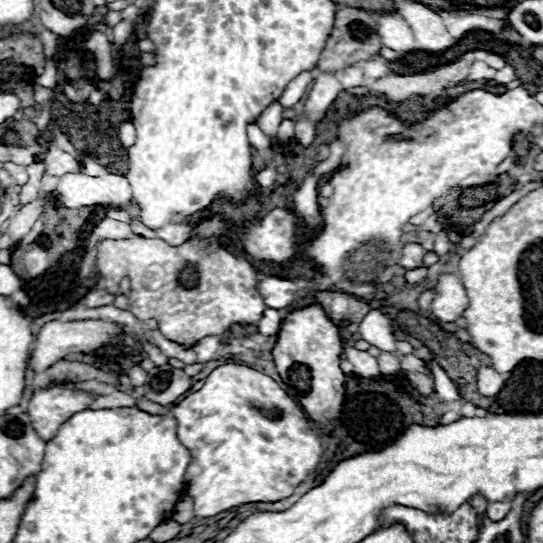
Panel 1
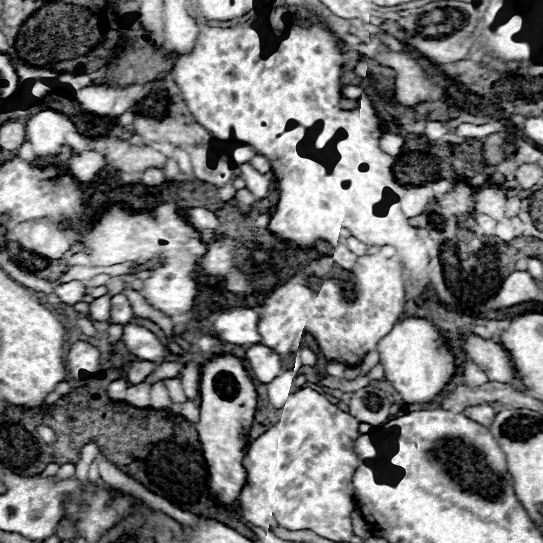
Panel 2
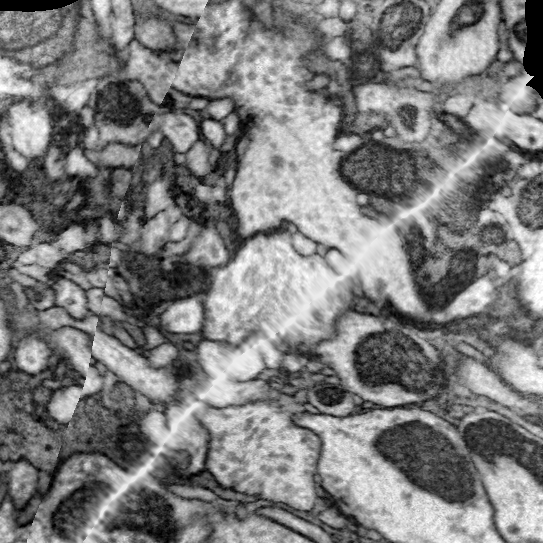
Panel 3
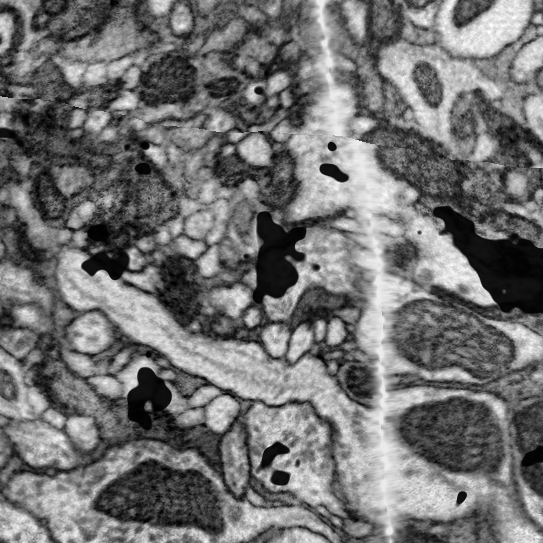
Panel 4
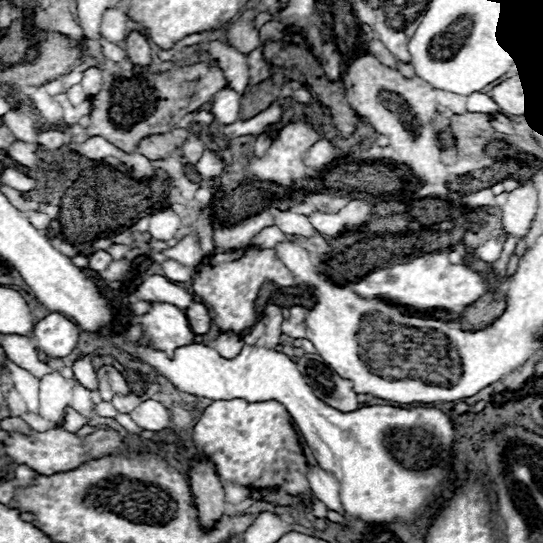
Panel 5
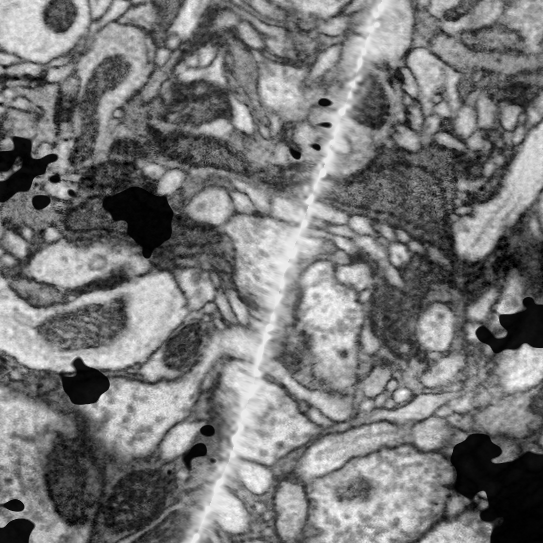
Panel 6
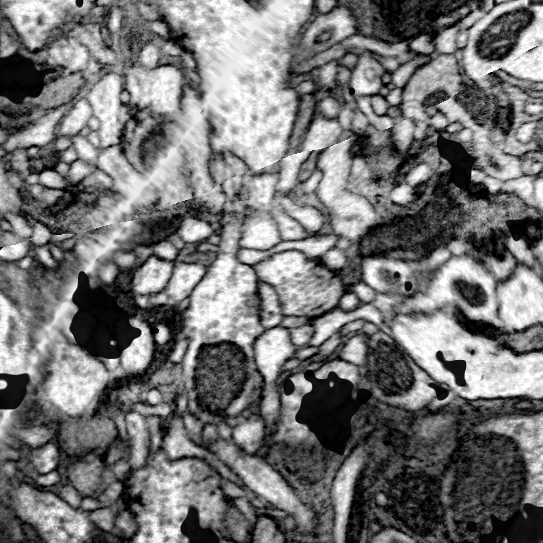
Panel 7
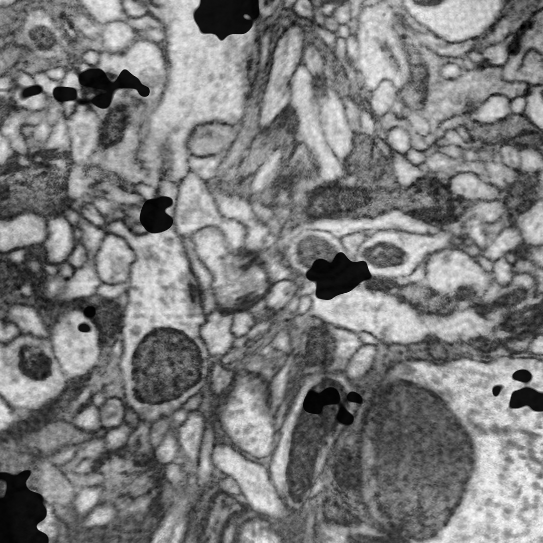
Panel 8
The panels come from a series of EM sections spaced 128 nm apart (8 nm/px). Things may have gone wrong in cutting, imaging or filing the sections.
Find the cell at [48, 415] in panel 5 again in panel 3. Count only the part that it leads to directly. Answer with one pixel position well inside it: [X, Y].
[22, 482]

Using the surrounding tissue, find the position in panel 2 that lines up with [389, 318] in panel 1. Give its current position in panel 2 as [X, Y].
[141, 358]

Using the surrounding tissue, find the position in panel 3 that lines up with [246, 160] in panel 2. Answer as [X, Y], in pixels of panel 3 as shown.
[213, 119]

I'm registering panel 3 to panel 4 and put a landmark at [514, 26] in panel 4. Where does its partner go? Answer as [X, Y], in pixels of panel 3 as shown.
[481, 68]

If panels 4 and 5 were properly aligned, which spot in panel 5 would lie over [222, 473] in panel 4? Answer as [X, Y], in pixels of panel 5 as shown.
[188, 477]

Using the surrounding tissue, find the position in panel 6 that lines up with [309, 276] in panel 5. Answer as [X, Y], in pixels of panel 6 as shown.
[183, 244]

